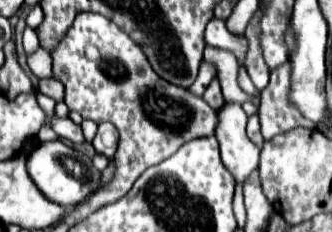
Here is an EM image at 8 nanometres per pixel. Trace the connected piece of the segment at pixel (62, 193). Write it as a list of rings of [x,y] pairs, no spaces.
[[[45,141],[39,143],[27,157],[27,173],[37,185],[37,189],[53,203],[59,203],[61,207],[75,205],[81,199],[87,197],[97,185],[95,177],[97,171],[91,167],[91,159],[87,155],[79,155],[73,147],[67,147],[63,141]]]

